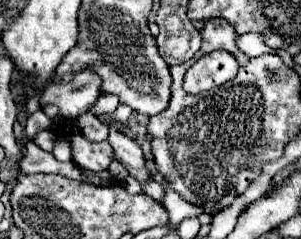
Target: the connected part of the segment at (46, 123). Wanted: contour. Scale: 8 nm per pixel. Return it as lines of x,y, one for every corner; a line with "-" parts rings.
38,109
36,113
31,114
27,119
27,138
34,140
39,132
43,129
49,129
50,126
51,119
41,109

